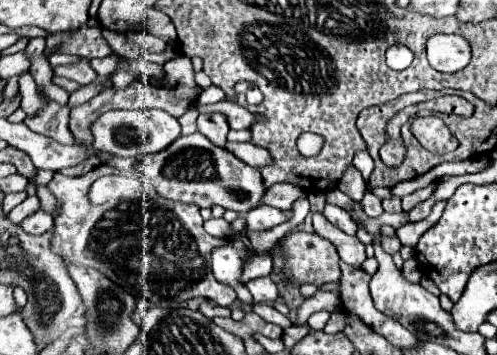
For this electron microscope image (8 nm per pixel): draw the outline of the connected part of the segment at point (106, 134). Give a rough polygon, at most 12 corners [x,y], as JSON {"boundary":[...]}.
{"boundary":[[163,110],[105,112],[97,152],[155,154],[181,136]]}

